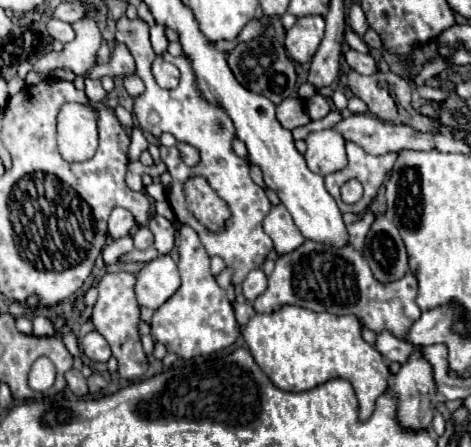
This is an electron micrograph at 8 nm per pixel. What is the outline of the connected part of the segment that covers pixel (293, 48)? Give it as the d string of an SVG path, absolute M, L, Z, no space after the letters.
M304 16L286 32L286 50L288 56L298 64L308 64L316 54L324 38L324 18L322 16Z

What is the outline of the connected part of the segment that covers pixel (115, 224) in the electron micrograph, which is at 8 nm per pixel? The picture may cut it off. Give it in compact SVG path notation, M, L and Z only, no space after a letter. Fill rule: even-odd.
M114 208L112 214L110 214L110 220L108 220L108 234L110 238L122 238L122 236L128 236L132 232L132 228L136 226L136 220L132 216L132 212L128 212L126 208Z

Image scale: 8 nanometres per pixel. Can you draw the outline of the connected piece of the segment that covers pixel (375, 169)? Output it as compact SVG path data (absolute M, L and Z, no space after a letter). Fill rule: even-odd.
M346 142L346 152L348 152L348 166L340 172L326 176L326 190L338 202L340 212L360 214L370 206L374 194L378 192L380 184L386 178L386 172L392 170L396 154L390 152L388 156L370 156L358 144L352 144L352 142ZM352 178L356 178L364 186L364 196L356 204L344 204L340 198L340 184L344 184Z

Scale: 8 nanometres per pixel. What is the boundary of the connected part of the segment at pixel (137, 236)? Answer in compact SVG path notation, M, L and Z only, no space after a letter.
M138 226L138 228L134 230L132 238L134 238L134 246L136 246L138 250L146 250L146 248L150 248L150 246L152 246L152 240L154 240L152 232L148 230L148 226Z

